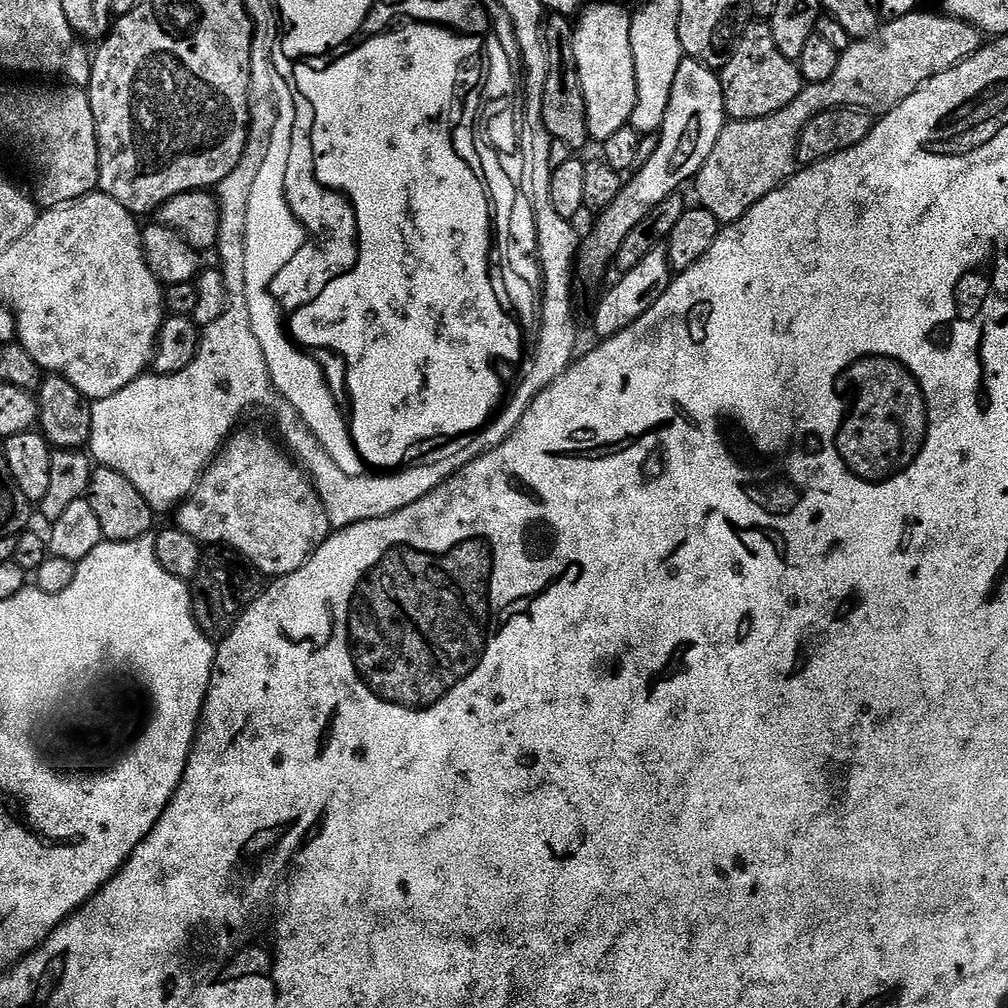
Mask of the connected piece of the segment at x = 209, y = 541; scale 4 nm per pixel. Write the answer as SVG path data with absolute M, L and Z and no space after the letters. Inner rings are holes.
M243 428L228 437L219 456L204 469L195 490L179 505L174 524L199 540L201 545L223 544L233 548L265 577L288 576L324 545L333 526L308 473L289 455L285 445L275 435L267 436L260 428Z

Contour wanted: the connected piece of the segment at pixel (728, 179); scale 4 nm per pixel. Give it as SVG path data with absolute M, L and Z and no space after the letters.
M924 11L889 19L889 24L885 28L883 25L878 34L855 41L840 53L838 70L834 70L826 82L805 84L798 98L782 106L782 110L762 118L725 123L718 134L718 142L714 142L714 150L710 150L710 158L706 158L694 177L699 207L710 210L721 225L732 224L794 175L798 168L796 147L802 130L829 107L830 102L883 114L910 98L918 86L961 64L982 47L982 33L973 24L939 11Z

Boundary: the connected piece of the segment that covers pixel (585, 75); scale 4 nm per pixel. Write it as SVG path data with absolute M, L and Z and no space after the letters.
M591 4L579 13L572 37L578 78L586 98L588 134L593 141L603 142L631 125L638 98L634 50L630 46L632 12L620 4Z

